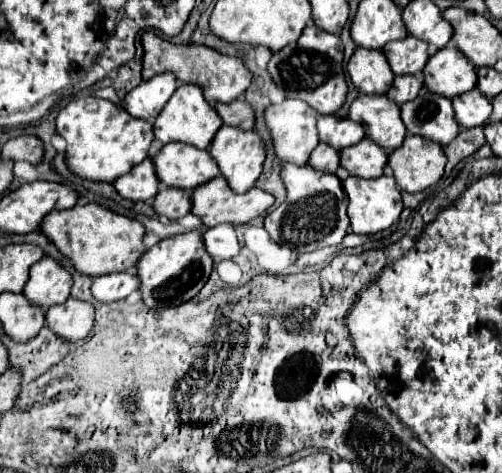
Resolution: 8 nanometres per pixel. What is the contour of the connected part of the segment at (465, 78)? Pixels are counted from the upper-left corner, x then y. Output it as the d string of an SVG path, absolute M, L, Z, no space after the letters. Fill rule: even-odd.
M447 45L431 55L423 73L425 89L449 99L467 93L477 85L475 65L455 45Z

